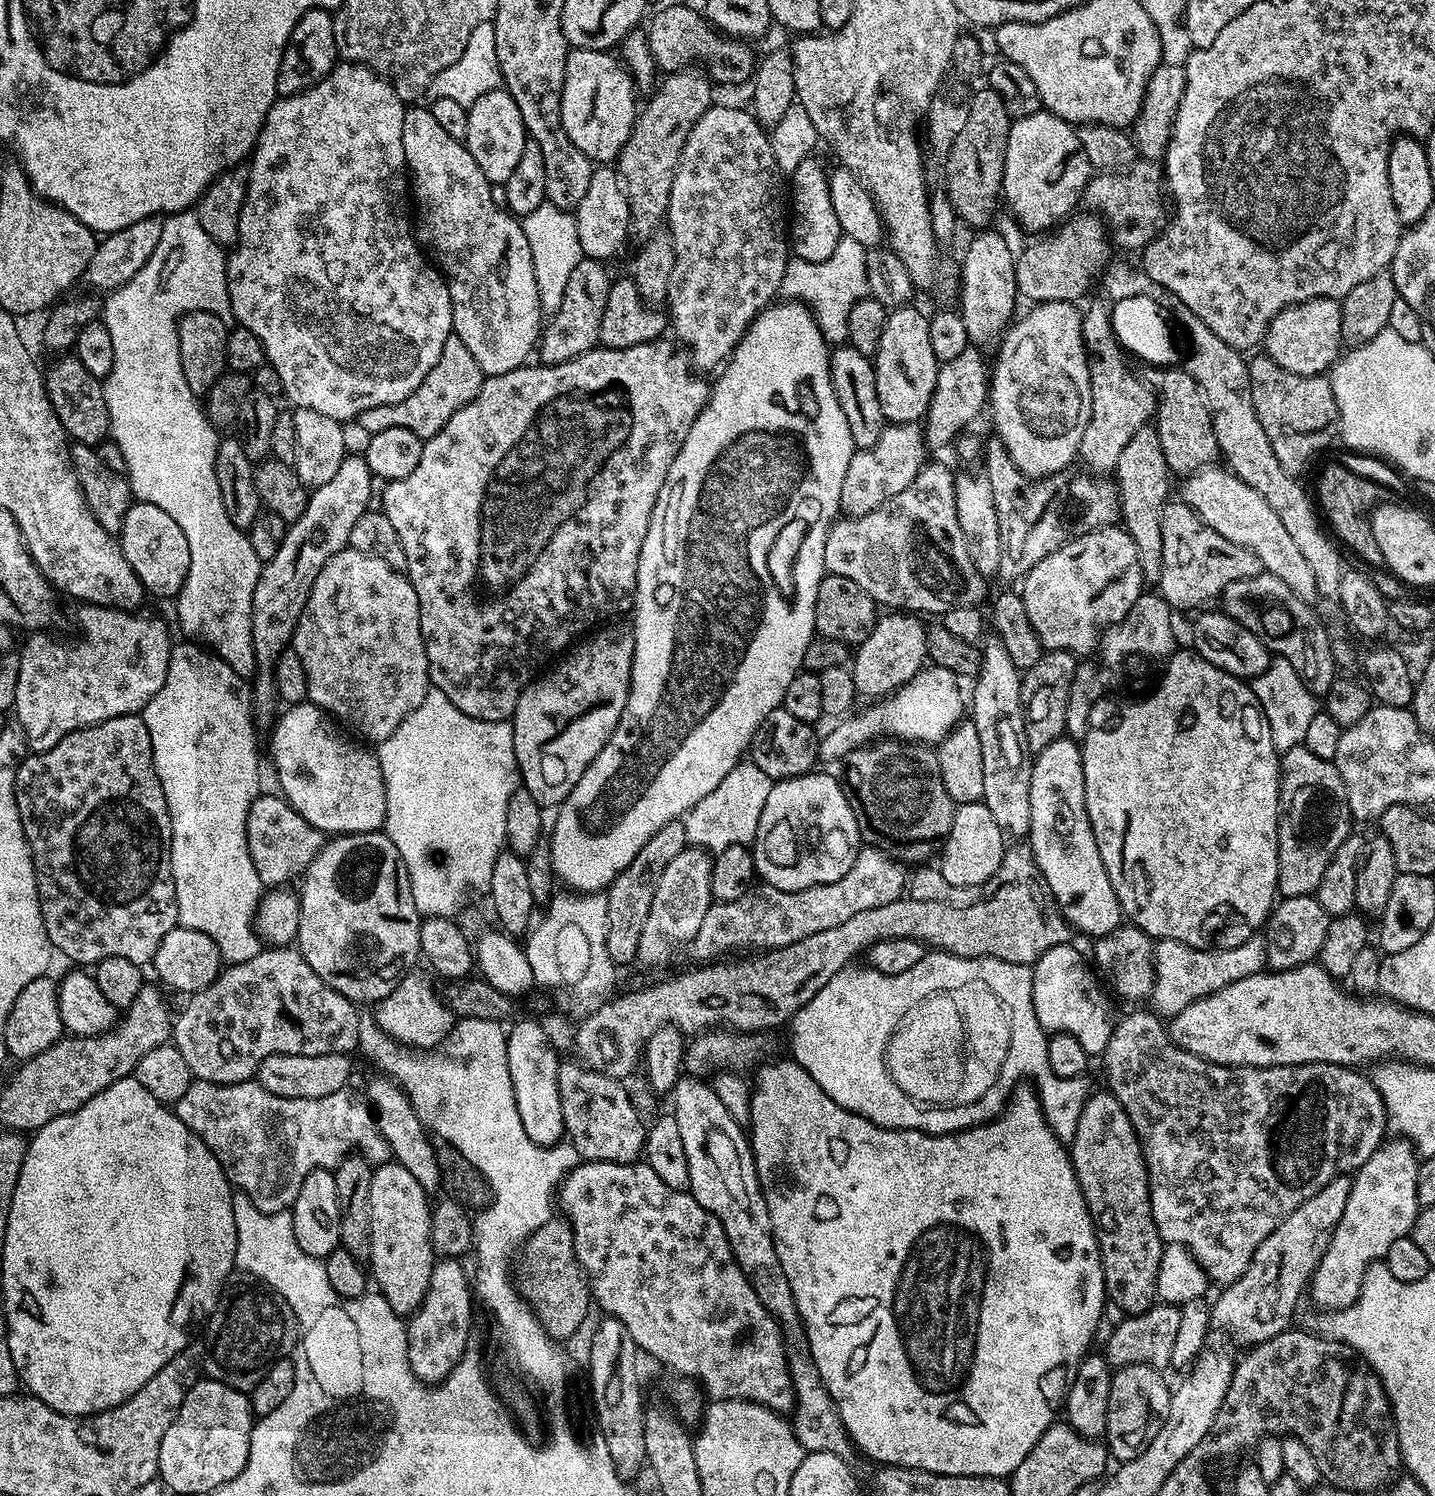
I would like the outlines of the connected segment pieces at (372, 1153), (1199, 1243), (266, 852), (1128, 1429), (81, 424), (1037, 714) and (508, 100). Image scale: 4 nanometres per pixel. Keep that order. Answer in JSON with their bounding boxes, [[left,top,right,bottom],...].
[[174,1080,390,1212],[1102,1011,1389,1286],[246,794,326,889],[1106,1364,1173,1462],[44,354,109,444],[1020,650,1078,754],[463,87,530,184]]

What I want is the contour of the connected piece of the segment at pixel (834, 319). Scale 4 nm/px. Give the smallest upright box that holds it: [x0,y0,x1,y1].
[781,235,869,346]

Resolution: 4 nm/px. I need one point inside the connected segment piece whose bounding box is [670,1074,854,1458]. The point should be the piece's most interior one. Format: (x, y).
(723, 1179)

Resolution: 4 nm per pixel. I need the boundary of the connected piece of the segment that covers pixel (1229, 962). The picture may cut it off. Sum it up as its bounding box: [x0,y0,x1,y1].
[1150,934,1267,1018]

